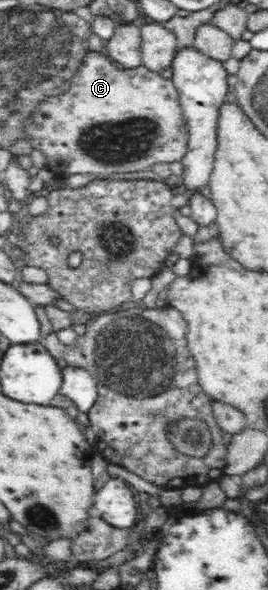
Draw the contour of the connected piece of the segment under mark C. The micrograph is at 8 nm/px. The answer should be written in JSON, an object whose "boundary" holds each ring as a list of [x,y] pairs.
{"boundary":[[[102,48],[101,50],[85,50],[83,58],[80,59],[80,68],[72,76],[68,90],[63,94],[52,95],[51,98],[41,98],[35,104],[35,110],[31,110],[21,119],[21,138],[31,142],[34,148],[39,149],[39,154],[43,154],[43,158],[47,159],[45,167],[47,170],[51,170],[54,178],[67,178],[70,174],[79,174],[79,178],[91,178],[91,182],[93,182],[99,179],[115,178],[113,174],[147,174],[147,170],[155,170],[155,166],[163,166],[163,162],[181,161],[187,152],[188,128],[182,108],[178,103],[178,90],[174,87],[171,79],[165,79],[158,72],[143,66],[135,69],[123,69],[123,66],[112,62],[105,49]]]}

